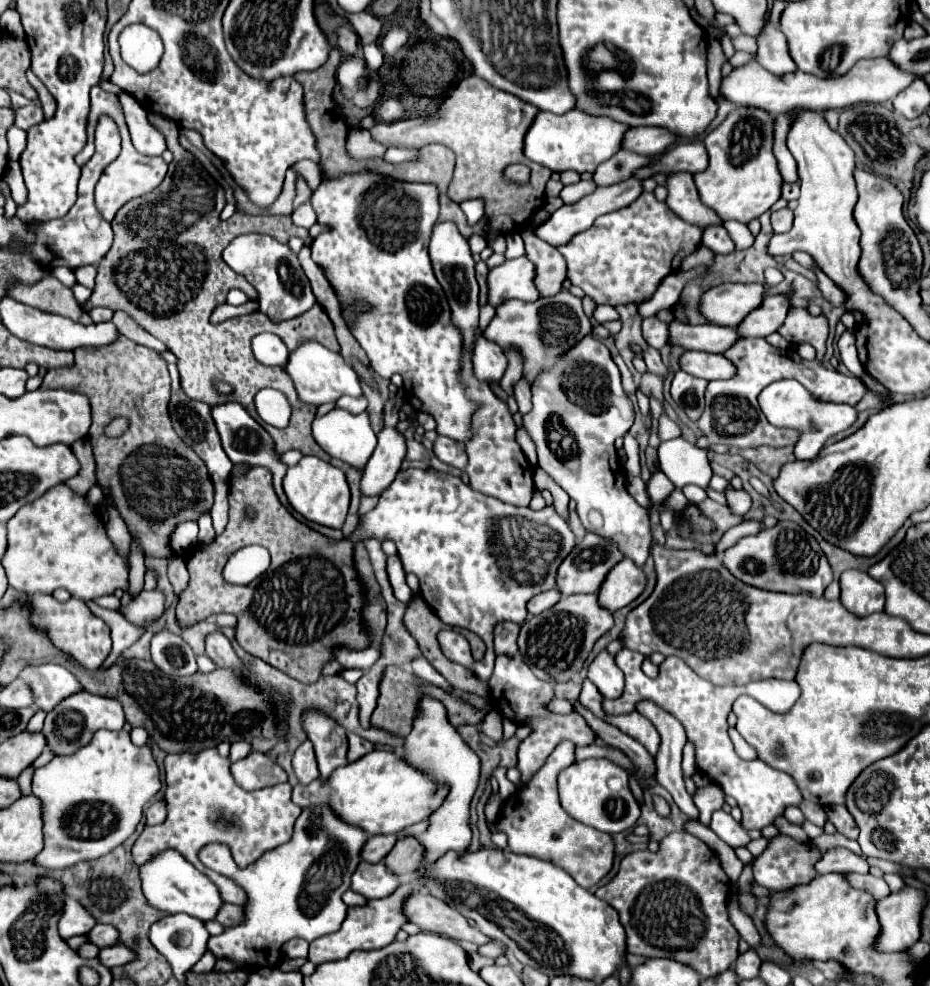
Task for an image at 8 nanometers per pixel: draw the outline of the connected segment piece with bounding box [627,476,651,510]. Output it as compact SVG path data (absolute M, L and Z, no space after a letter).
M629 476L629 478L627 478L627 492L629 492L641 506L645 506L647 510L651 510L651 502L649 502L649 498L647 498L645 482L641 480L641 476Z

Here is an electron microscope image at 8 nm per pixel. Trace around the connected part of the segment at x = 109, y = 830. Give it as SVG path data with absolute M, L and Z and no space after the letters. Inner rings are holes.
M97 730L93 740L85 748L81 748L81 752L75 752L73 756L53 758L33 774L33 796L41 800L45 838L45 848L39 852L35 862L47 870L65 870L83 860L105 856L135 832L137 824L141 822L145 804L159 792L159 788L159 768L149 746L135 746L125 730Z

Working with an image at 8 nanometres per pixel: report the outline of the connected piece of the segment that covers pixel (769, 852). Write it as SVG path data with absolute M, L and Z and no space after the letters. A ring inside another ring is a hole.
M781 834L769 842L767 850L759 858L753 860L753 876L755 876L755 882L767 890L773 890L773 892L789 890L789 888L793 888L797 884L805 884L817 876L813 866L819 858L821 858L821 854L811 844L797 844L789 836Z

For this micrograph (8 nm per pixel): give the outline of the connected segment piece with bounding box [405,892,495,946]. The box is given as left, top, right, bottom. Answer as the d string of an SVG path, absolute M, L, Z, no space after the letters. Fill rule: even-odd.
M415 892L413 896L409 896L405 912L409 916L409 922L417 924L423 932L437 932L453 940L475 942L477 946L495 942L493 938L481 934L477 926L471 926L463 914L431 894Z

